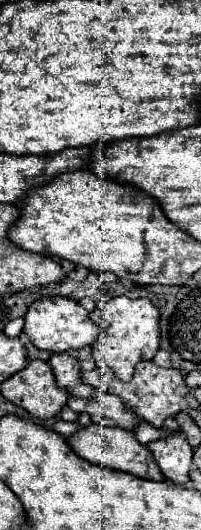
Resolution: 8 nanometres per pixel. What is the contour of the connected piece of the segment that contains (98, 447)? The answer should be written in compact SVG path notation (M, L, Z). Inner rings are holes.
M90 424L86 428L82 428L80 432L76 432L74 436L68 438L68 444L72 446L72 450L94 462L94 464L100 464L100 466L106 466L106 468L114 468L114 470L122 470L122 472L130 472L138 478L146 478L146 480L154 480L154 482L162 482L164 476L162 472L158 470L158 464L154 462L150 450L140 444L136 440L136 436L128 430L122 430L122 428L108 428L108 426L100 426L100 424Z

